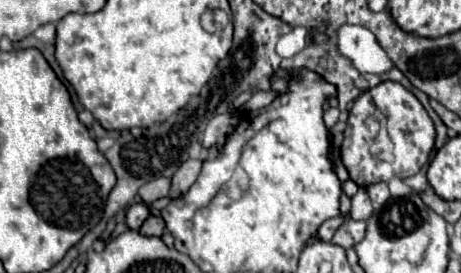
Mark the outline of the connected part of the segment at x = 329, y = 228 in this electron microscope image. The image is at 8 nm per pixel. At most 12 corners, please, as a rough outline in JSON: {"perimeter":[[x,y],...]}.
{"perimeter":[[343,217],[327,219],[317,229],[317,239],[331,241]]}

